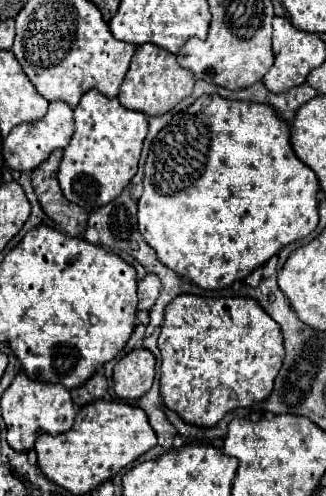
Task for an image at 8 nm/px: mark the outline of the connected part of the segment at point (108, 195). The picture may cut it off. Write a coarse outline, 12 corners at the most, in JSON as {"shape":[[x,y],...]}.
{"shape":[[85,92],[57,174],[95,210],[137,172],[145,114]]}

